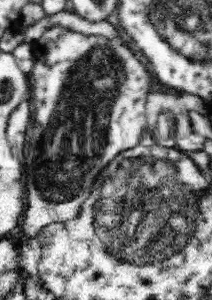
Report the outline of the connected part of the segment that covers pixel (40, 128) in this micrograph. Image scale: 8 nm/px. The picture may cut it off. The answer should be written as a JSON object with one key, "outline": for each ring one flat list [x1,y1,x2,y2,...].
{"outline":[[56,24,44,32,37,41,31,43,31,48,36,57,36,63,29,75,29,87,31,91,32,103,34,103,34,121,32,127,27,131,25,154,26,157,22,161,24,167,24,184,25,184,25,211,23,212,22,223,20,229,22,235,35,238,40,231,50,226,52,223,72,221,80,215,82,204,90,197,91,191,97,182,97,177,101,171,109,165,118,155,134,149,142,140,142,133,146,131,147,118,145,113,145,104,147,95,151,90,150,73,146,71,144,64,136,59,136,55,128,46,119,38,105,38,100,34,82,34,74,32,69,28]]}

